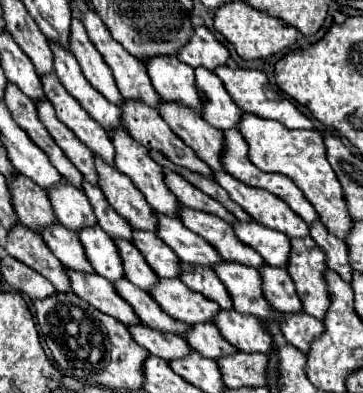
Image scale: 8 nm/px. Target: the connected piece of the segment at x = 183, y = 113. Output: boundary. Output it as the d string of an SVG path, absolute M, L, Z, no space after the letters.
M161 100L159 106L161 118L169 128L189 146L195 154L209 164L209 168L221 168L221 150L223 150L223 132L207 124L197 110L185 108L179 102Z

